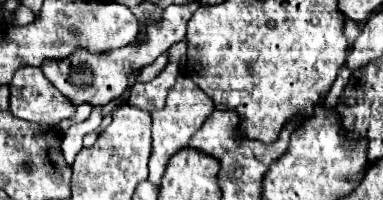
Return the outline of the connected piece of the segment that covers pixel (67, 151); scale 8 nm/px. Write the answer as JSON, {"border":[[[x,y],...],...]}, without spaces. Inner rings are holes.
{"border":[[[102,106],[100,108],[94,108],[92,116],[80,124],[74,124],[70,126],[66,132],[64,132],[64,140],[62,140],[62,152],[64,152],[64,158],[68,164],[74,162],[74,156],[82,150],[82,140],[88,132],[96,130],[98,126],[102,124]]]}

